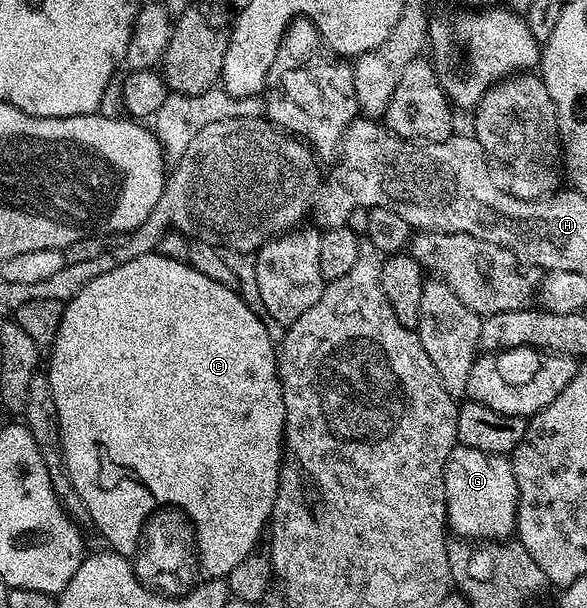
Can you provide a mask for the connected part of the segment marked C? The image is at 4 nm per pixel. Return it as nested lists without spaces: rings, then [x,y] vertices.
[[[154,250],[146,256],[131,258],[131,262],[123,262],[123,266],[107,270],[107,274],[99,274],[95,282],[87,282],[87,286],[83,286],[83,290],[79,290],[79,294],[75,294],[75,298],[65,304],[59,334],[48,353],[47,370],[51,394],[54,395],[58,411],[63,458],[66,459],[71,484],[82,499],[91,524],[101,531],[102,538],[109,543],[106,545],[112,551],[126,558],[132,557],[140,542],[145,521],[165,505],[182,507],[189,509],[193,519],[197,520],[196,555],[200,567],[205,567],[210,577],[225,578],[257,547],[273,515],[283,467],[281,452],[283,456],[285,443],[285,407],[281,379],[277,373],[277,348],[275,340],[269,337],[270,325],[248,308],[237,288],[228,288],[207,278],[207,274],[199,274],[199,270],[195,270],[184,259],[172,260],[159,253]]]

